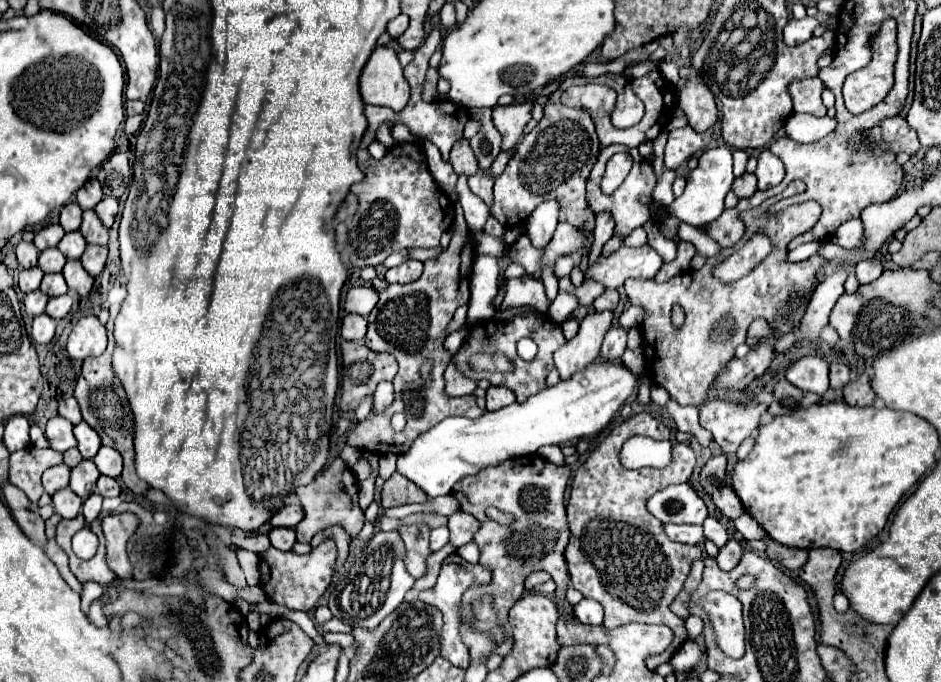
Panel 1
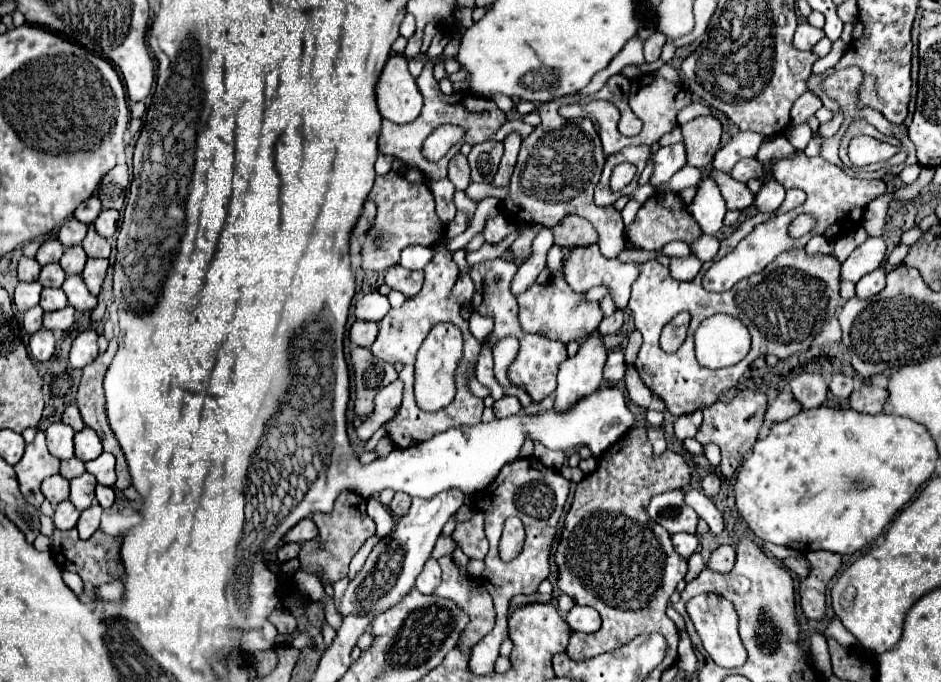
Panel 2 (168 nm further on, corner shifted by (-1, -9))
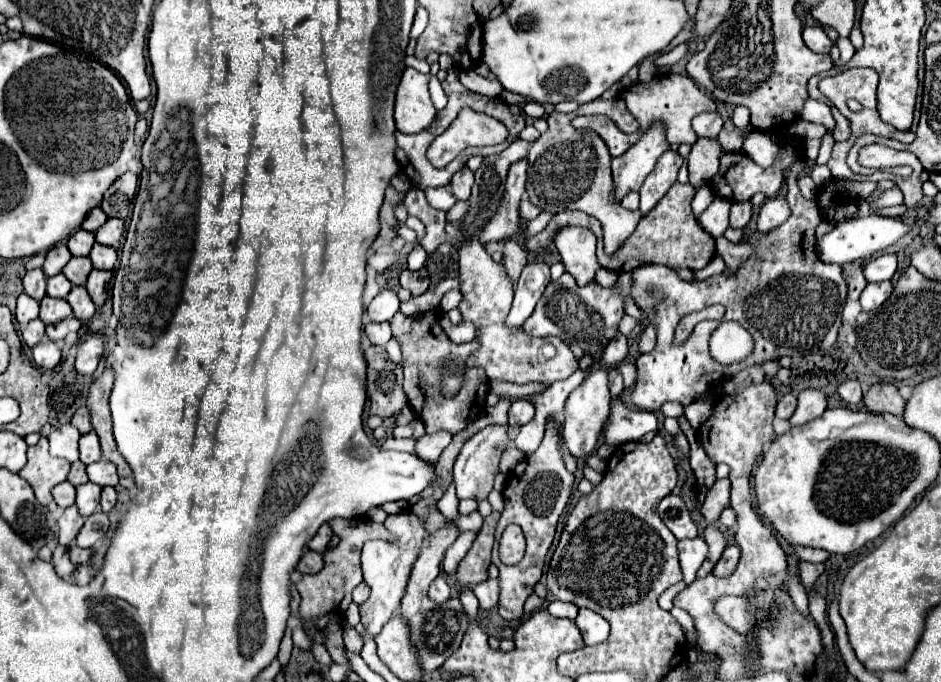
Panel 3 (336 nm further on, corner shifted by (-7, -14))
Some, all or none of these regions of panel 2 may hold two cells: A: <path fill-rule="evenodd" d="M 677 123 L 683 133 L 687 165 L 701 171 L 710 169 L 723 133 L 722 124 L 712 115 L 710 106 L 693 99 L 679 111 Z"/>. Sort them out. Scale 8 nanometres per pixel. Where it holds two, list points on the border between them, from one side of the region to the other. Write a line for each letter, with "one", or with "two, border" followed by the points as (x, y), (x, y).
A: two, border (711, 114), (696, 116), (681, 126)

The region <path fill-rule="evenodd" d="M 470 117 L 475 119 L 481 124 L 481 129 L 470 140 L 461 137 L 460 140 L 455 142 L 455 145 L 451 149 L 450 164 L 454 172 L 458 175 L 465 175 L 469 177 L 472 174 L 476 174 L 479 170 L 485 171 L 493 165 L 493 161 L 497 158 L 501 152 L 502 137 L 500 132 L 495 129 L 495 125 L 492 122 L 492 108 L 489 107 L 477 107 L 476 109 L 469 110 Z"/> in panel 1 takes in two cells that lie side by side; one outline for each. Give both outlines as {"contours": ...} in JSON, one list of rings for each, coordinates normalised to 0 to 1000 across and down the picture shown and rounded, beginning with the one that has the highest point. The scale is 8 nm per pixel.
{"contours":[[[[507,157],[498,161],[499,172],[511,182],[511,189],[499,205],[499,214],[511,251],[519,249],[532,223],[533,201],[523,179],[523,158]]],[[[490,201],[478,223],[477,238],[485,255],[498,260],[510,249],[497,204]]]]}

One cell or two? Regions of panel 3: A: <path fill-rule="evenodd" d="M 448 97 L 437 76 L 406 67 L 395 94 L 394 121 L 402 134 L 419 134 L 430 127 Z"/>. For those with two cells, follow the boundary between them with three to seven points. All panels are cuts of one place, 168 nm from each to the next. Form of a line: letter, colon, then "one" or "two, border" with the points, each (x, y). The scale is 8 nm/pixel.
A: two, border (431, 76), (428, 80), (428, 91), (436, 111)

